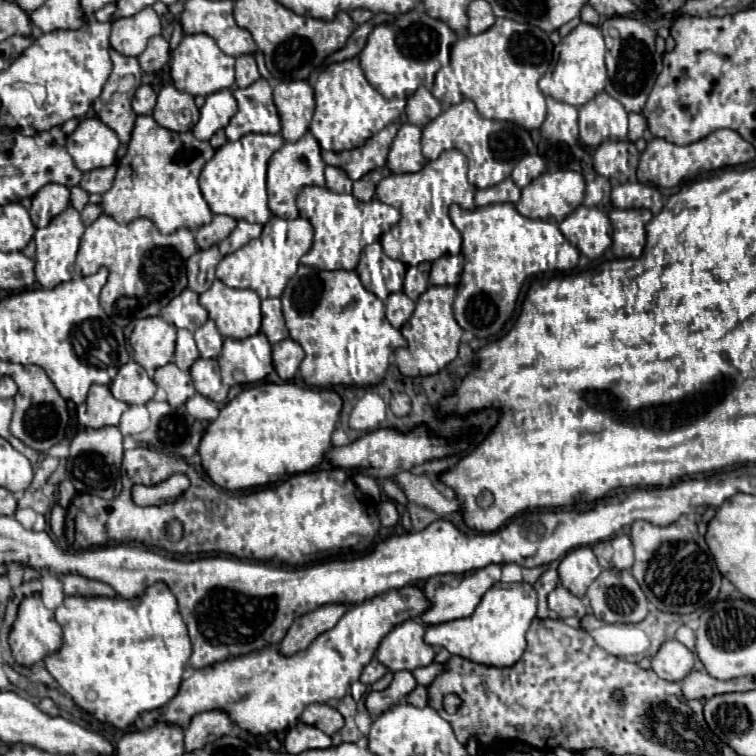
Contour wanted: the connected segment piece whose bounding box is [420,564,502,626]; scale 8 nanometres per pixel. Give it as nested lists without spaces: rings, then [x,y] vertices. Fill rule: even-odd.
[[[490,564],[486,568],[472,570],[470,574],[444,574],[444,576],[428,578],[424,584],[424,594],[426,594],[426,600],[430,602],[430,606],[420,614],[422,622],[428,626],[434,626],[434,624],[470,616],[474,612],[474,608],[478,606],[482,594],[500,580],[500,568],[502,568],[500,564]]]

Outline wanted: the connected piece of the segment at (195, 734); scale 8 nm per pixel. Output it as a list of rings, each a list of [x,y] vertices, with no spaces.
[[[202,712],[192,718],[184,730],[184,750],[194,752],[226,736],[232,730],[232,720],[224,712]]]

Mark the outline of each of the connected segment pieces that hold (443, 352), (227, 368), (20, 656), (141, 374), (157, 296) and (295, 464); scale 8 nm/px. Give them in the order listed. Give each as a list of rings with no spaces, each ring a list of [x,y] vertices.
[[[430,286],[428,292],[424,292],[424,296],[420,296],[420,300],[416,302],[412,318],[400,328],[402,336],[408,340],[408,346],[394,352],[396,364],[404,376],[416,378],[416,376],[438,374],[458,356],[462,328],[454,320],[452,312],[454,296],[456,296],[454,286]]]
[[[260,332],[244,340],[224,338],[224,348],[218,356],[222,382],[228,386],[260,382],[274,370],[271,351],[272,345]]]
[[[38,594],[24,598],[20,604],[20,610],[18,610],[14,628],[10,632],[10,648],[12,648],[12,656],[16,658],[16,662],[24,668],[32,668],[34,664],[42,662],[50,654],[58,652],[60,646],[62,646],[62,628],[56,624],[54,612],[42,604]]]
[[[130,360],[128,364],[120,366],[120,372],[110,384],[114,398],[124,400],[126,404],[146,404],[154,398],[156,384],[148,378],[146,370]]]
[[[102,214],[86,228],[80,240],[74,274],[96,274],[102,266],[110,270],[108,282],[100,292],[100,306],[118,326],[124,328],[136,318],[158,316],[160,310],[186,288],[186,260],[196,250],[194,236],[186,228],[162,234],[146,218],[138,218],[130,224],[116,224],[108,214]]]
[[[292,382],[282,384],[258,384],[242,390],[232,402],[228,402],[220,416],[208,426],[204,444],[200,444],[202,466],[214,484],[226,490],[246,490],[266,486],[268,476],[286,476],[296,472],[308,472],[324,462],[326,452],[332,448],[332,434],[340,422],[342,398],[334,390],[300,388]]]

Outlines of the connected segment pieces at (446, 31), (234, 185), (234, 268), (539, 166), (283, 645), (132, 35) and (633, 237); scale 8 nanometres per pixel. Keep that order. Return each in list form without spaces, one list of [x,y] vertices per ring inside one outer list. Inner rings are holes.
[[[422,8],[396,16],[392,22],[374,26],[358,60],[368,82],[386,98],[408,98],[420,86],[432,90],[436,72],[448,62],[450,46],[456,34],[436,18],[430,18]]]
[[[246,134],[240,140],[226,142],[218,148],[200,174],[200,188],[210,210],[214,214],[226,214],[236,220],[264,226],[272,216],[266,196],[266,164],[282,144],[282,134]]]
[[[274,216],[262,230],[260,238],[250,240],[244,248],[224,256],[216,268],[216,278],[230,288],[248,288],[260,292],[260,298],[280,298],[288,280],[296,274],[300,258],[312,246],[312,224],[306,218],[284,220]]]
[[[530,154],[526,158],[522,158],[516,168],[512,170],[510,178],[520,186],[524,188],[526,184],[530,184],[536,176],[540,176],[544,172],[544,160],[538,156],[538,154]]]
[[[326,604],[316,608],[314,612],[308,612],[304,616],[300,616],[288,630],[288,634],[284,636],[284,640],[280,642],[280,652],[290,656],[296,654],[304,648],[310,646],[310,642],[320,636],[322,632],[330,630],[336,626],[336,622],[344,616],[344,612],[350,608],[350,604]]]
[[[152,8],[140,10],[136,16],[114,20],[110,46],[122,56],[140,56],[150,38],[158,36],[162,30],[160,18]]]
[[[614,208],[610,214],[612,222],[612,252],[616,258],[638,258],[646,244],[644,226],[652,218],[648,210],[618,210]]]

